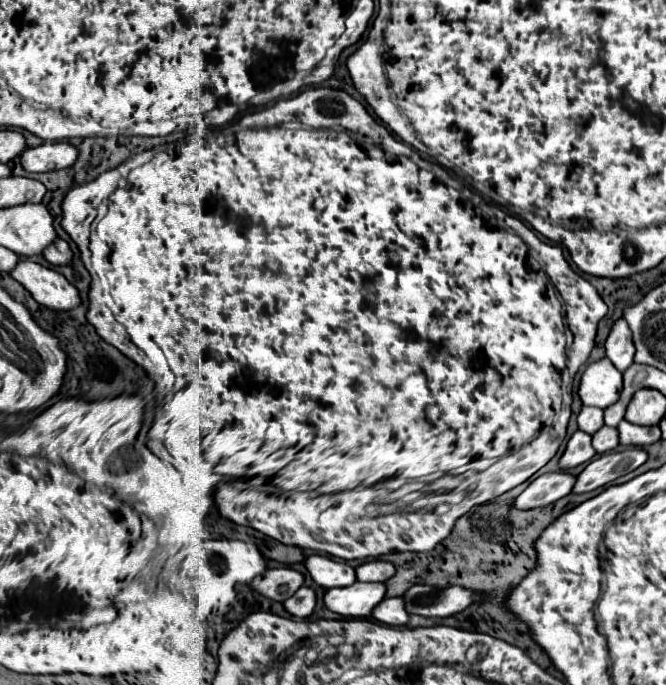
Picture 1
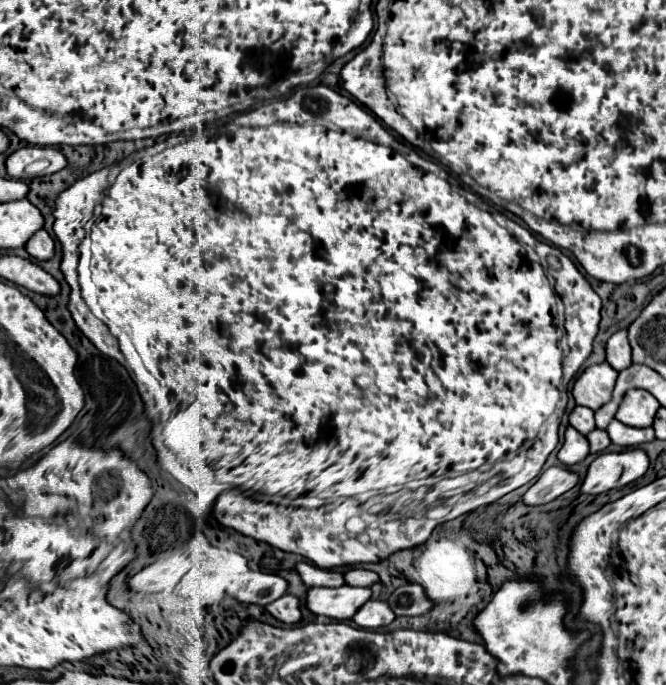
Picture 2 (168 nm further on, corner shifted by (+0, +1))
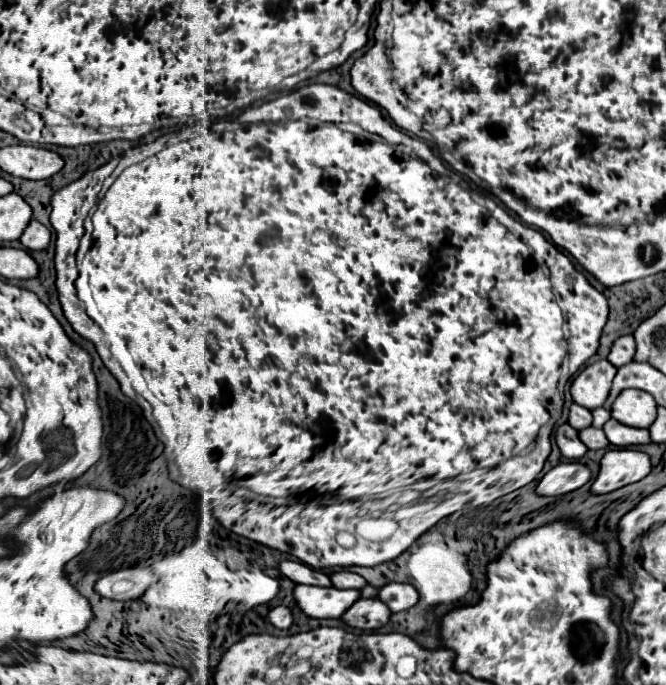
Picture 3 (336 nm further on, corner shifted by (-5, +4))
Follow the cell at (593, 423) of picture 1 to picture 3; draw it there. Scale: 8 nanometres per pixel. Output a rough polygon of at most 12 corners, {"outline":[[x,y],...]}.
{"outline":[[571,404],[569,424],[575,430],[591,426],[591,410]]}

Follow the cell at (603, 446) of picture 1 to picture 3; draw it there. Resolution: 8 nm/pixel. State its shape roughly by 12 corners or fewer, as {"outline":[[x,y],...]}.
{"outline":[[593,426],[579,430],[589,450],[609,446],[605,432]]}

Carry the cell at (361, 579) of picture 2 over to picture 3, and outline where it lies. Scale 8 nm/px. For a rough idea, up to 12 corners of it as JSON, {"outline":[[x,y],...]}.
{"outline":[[353,572],[331,574],[335,588],[361,590],[367,582]]}

